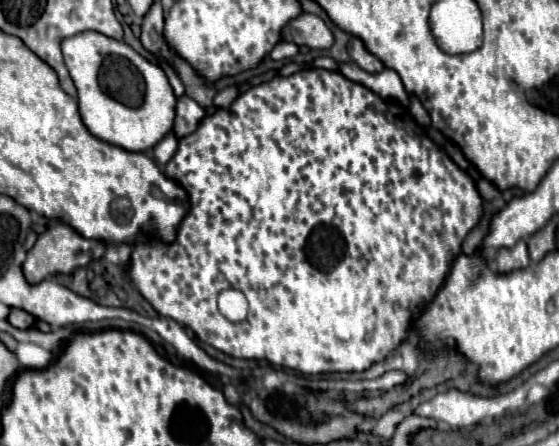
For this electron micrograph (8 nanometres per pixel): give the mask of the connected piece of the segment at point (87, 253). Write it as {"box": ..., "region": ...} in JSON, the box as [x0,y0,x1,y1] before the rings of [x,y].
{"box":[22,222,106,284],"region":[[[58,222],[56,226],[48,228],[44,234],[38,236],[36,244],[28,250],[26,254],[26,260],[22,264],[22,272],[24,272],[24,278],[30,282],[30,284],[38,284],[42,282],[46,276],[50,274],[70,274],[74,268],[80,268],[80,266],[86,266],[90,260],[96,260],[104,254],[106,246],[102,242],[96,242],[96,240],[86,240],[82,238],[78,232],[74,232],[70,226]]]}

